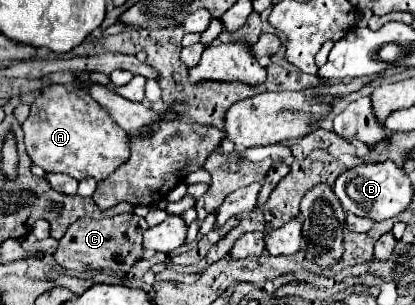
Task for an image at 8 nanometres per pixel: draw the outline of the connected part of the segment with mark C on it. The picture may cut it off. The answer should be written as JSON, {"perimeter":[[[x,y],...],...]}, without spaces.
{"perimeter":[[[123,213],[109,219],[77,219],[61,237],[53,257],[65,269],[111,269],[115,273],[129,271],[141,259],[143,233],[147,229],[147,221],[135,213]]]}

